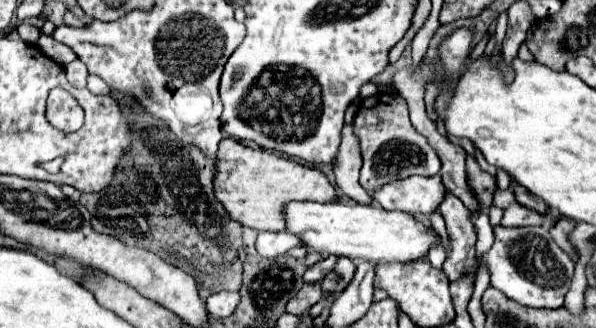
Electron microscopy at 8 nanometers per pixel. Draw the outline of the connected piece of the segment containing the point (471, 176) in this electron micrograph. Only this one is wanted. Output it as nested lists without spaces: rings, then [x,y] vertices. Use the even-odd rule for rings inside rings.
[[[472,156],[466,158],[466,168],[468,168],[468,184],[472,184],[476,200],[480,200],[480,210],[486,210],[492,204],[492,196],[496,192],[496,178],[484,172]]]

